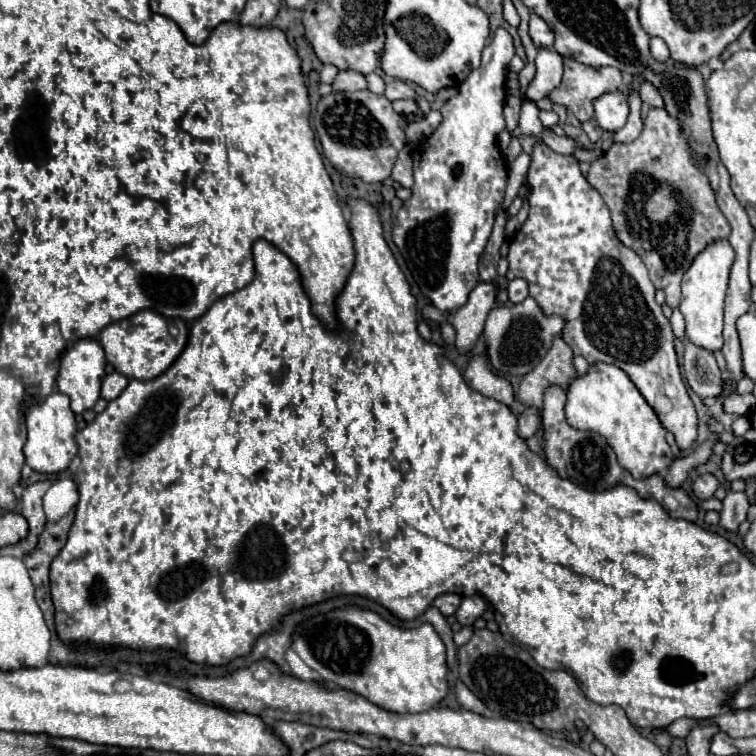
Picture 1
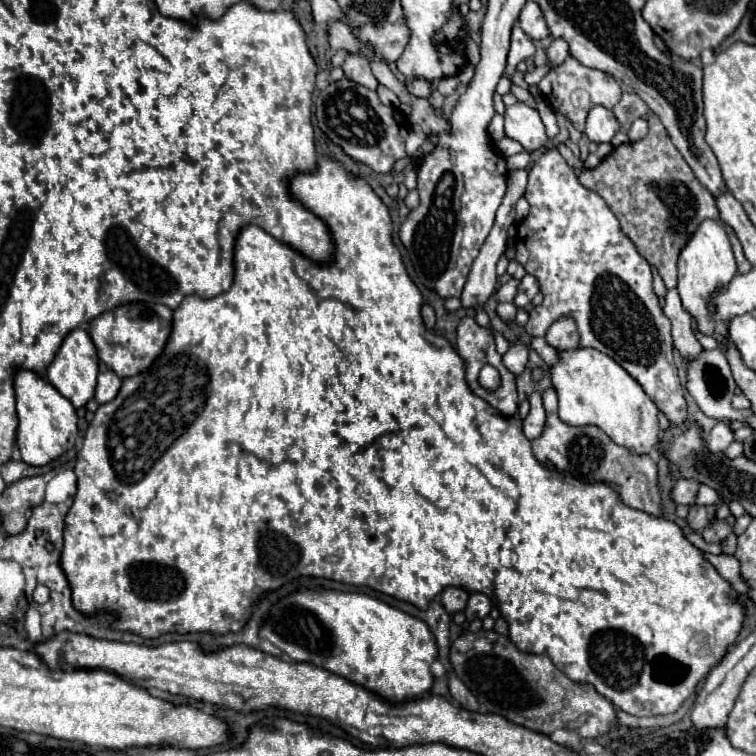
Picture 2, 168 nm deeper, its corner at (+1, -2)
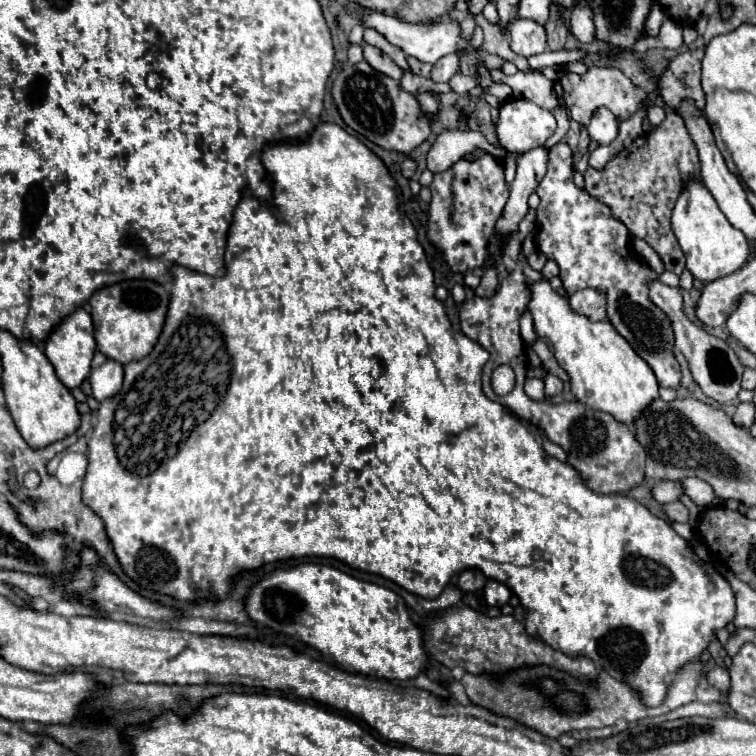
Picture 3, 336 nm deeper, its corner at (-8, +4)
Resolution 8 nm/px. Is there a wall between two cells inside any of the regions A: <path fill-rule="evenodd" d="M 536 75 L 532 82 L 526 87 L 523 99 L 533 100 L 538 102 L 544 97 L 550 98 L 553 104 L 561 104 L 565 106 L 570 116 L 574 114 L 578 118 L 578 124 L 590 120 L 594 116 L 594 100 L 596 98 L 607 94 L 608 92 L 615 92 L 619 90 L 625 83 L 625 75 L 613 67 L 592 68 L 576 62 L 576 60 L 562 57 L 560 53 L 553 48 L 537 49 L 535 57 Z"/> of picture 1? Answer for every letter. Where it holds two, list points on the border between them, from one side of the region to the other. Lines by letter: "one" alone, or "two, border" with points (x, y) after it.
A: two, border (564, 57), (561, 80), (547, 96)

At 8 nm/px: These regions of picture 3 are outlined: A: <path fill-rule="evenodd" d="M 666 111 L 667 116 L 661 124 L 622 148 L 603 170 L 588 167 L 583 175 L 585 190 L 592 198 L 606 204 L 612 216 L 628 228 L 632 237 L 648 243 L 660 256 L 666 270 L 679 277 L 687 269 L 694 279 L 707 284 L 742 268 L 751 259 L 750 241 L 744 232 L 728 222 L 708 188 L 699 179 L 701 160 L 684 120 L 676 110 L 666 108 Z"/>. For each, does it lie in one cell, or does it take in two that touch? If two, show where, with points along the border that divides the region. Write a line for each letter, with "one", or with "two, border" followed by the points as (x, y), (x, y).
A: two, border (698, 177), (691, 176), (683, 183), (670, 215), (671, 231), (684, 254), (685, 268)

